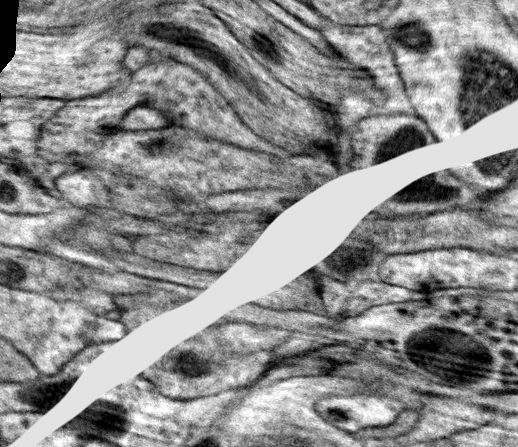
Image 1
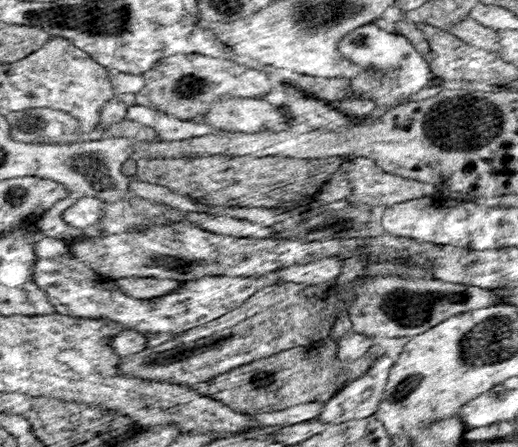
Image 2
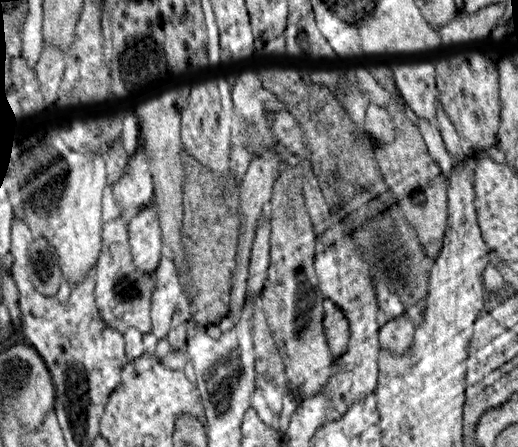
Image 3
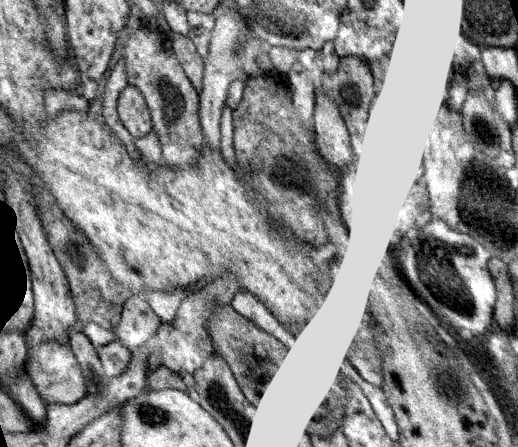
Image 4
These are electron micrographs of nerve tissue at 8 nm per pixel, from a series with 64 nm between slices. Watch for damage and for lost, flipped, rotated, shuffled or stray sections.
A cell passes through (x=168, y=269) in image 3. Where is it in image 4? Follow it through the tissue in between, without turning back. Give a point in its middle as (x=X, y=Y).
(x=301, y=83)

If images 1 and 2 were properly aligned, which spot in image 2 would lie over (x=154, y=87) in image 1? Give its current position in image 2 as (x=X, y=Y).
(x=161, y=313)

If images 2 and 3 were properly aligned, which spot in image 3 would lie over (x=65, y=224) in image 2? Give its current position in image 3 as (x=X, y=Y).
(x=282, y=401)

